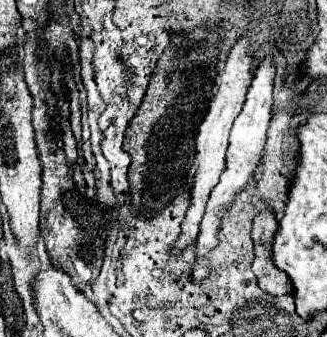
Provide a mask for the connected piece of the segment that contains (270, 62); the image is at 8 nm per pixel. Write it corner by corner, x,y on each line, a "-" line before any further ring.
267,55
255,75
253,75
253,81
251,81
251,87
247,91
247,99
245,99
245,105
243,105
243,111
239,113
239,117
235,119
233,123
233,129
231,129
231,137
229,137
229,149
227,149
227,167
219,179
219,183
215,185
215,189
211,191
211,197
209,197
209,203
207,203
207,213
201,221
201,233
197,237
197,257
199,261
195,263
195,269
193,269
193,279
195,281
201,281
207,277
207,253
217,245
217,233
219,233
219,217
217,217
217,209
229,205
235,197
235,193
247,183
247,179
251,177
251,173
255,171
255,167
259,165
261,161
261,155
263,155
263,147
265,147
265,133
267,133
267,127
269,127
269,119
271,119
271,109
273,109
273,79
275,79
275,59
273,55

